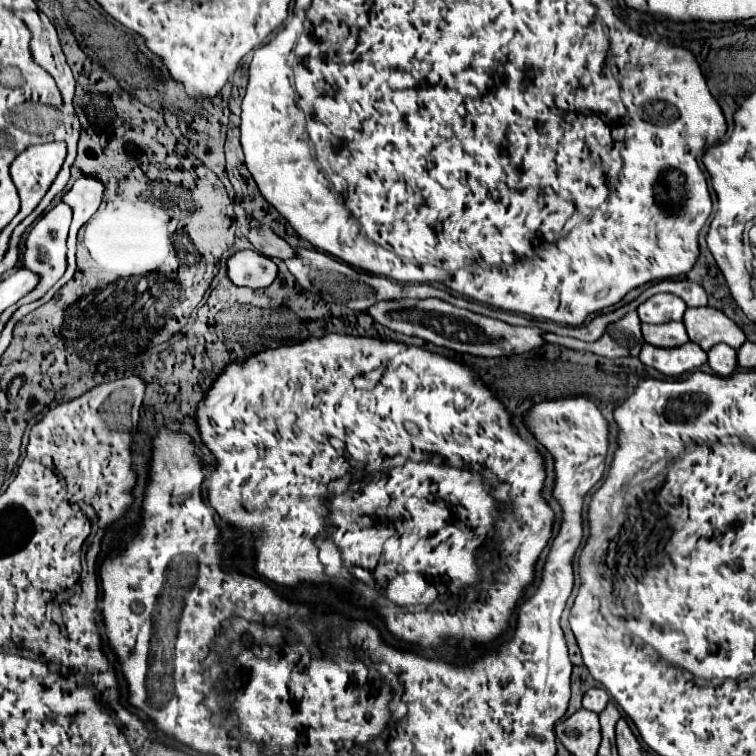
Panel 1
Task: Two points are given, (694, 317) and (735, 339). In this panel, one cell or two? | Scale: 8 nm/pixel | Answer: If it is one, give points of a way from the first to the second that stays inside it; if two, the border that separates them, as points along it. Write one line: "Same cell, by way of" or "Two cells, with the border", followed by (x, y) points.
Same cell, by way of (715, 328)

